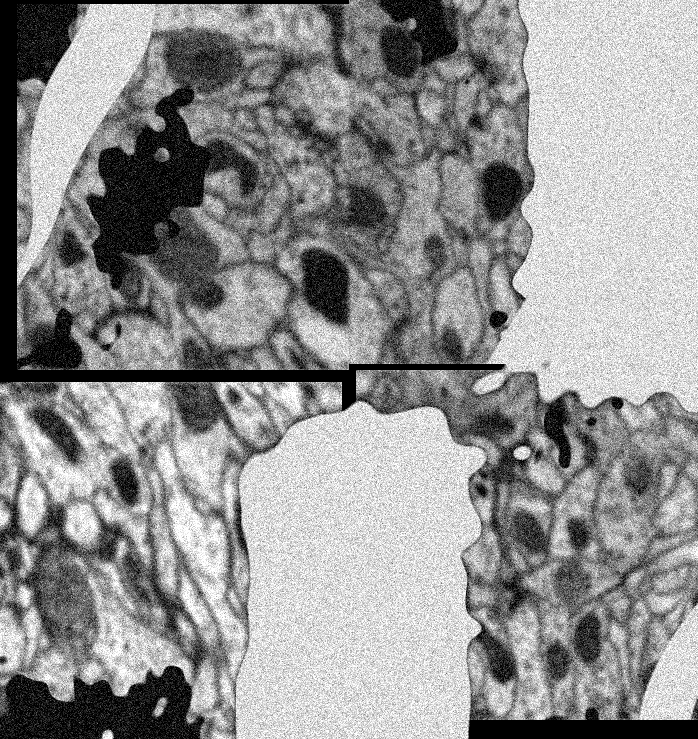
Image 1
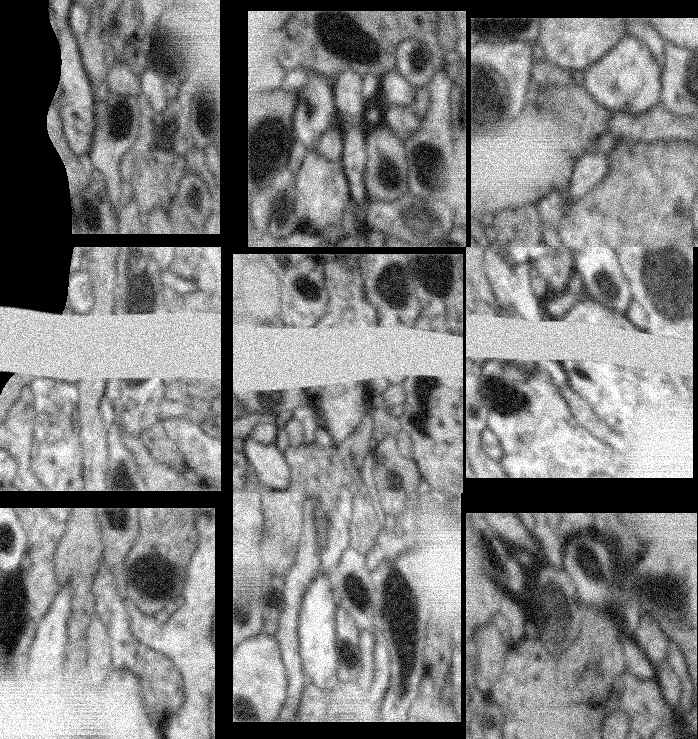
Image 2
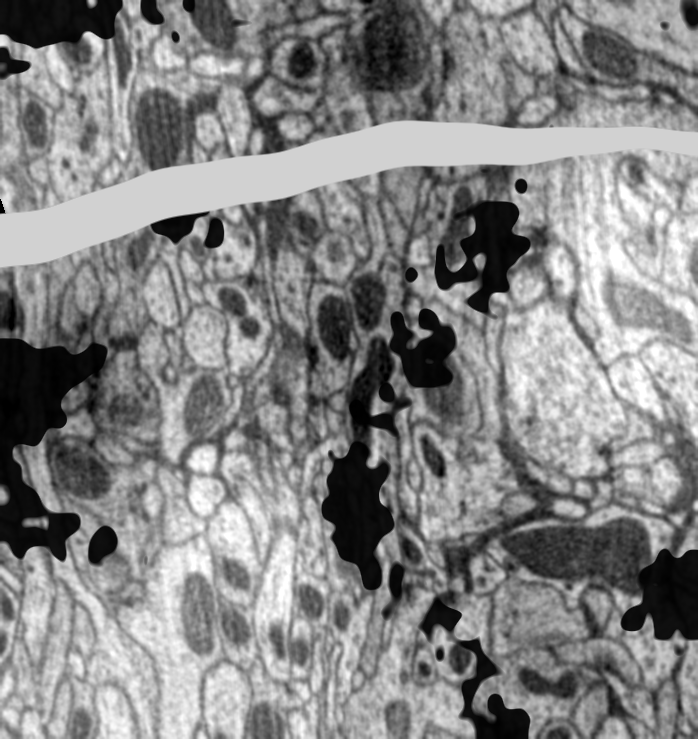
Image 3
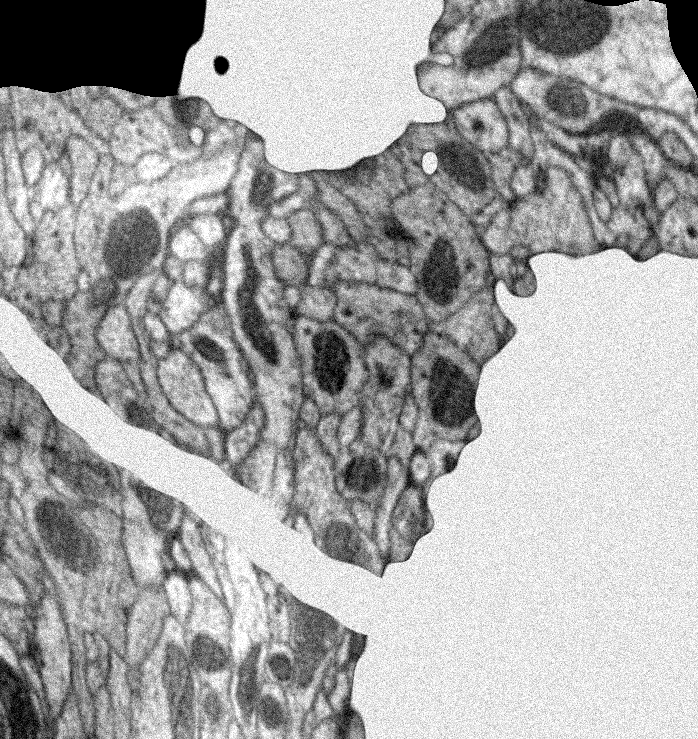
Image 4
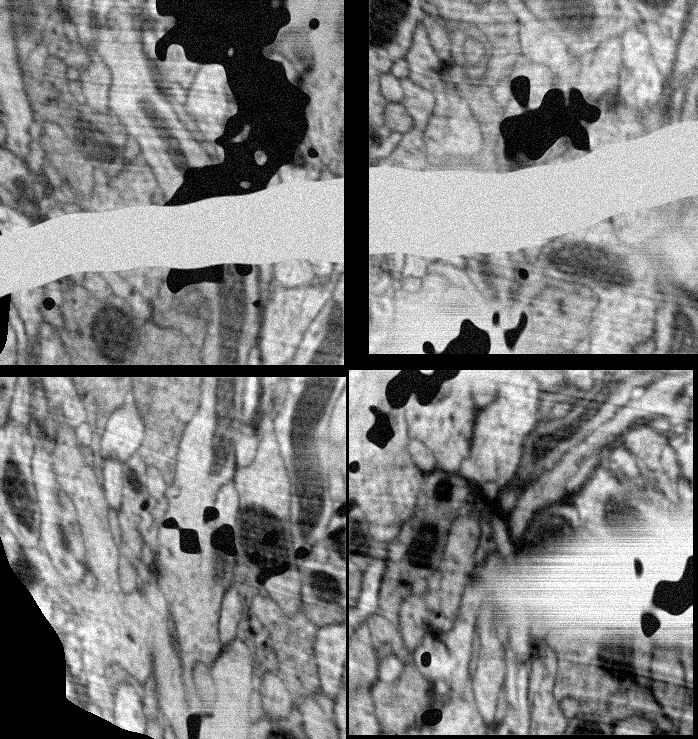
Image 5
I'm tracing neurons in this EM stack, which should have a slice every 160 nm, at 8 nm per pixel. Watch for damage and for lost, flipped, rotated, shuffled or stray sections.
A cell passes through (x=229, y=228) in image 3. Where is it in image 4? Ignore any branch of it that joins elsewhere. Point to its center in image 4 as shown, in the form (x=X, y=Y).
(x=183, y=305)

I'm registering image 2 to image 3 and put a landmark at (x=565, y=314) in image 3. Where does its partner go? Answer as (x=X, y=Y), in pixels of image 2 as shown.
(x=623, y=302)

